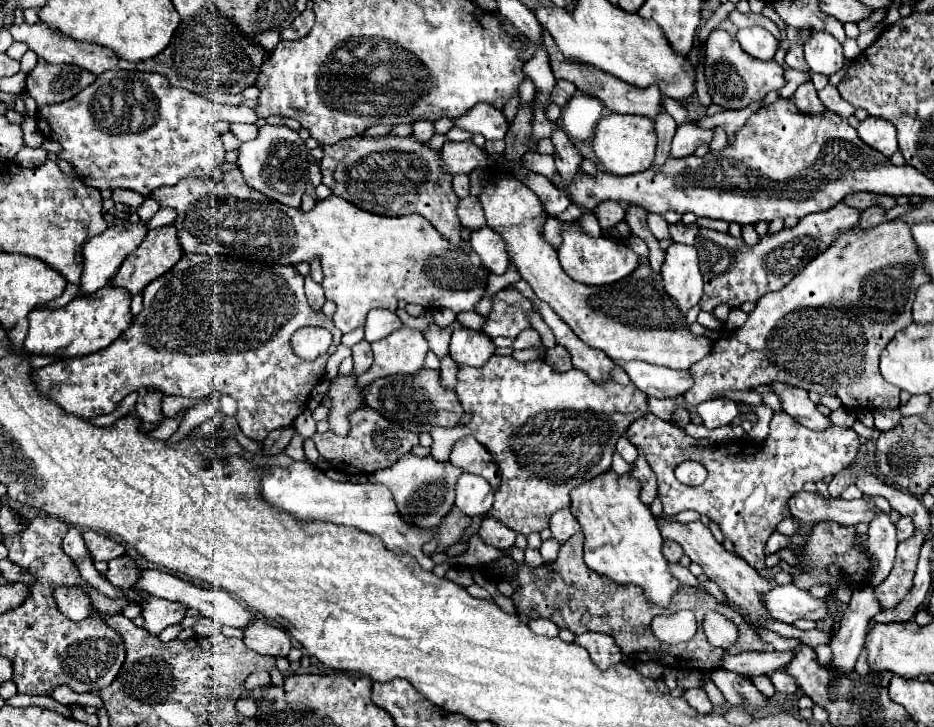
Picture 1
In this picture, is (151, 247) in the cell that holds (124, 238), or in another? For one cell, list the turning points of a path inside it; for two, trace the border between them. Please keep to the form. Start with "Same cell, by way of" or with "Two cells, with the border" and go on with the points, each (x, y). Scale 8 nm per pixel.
Two cells, with the border (109, 285), (110, 280), (116, 275), (128, 254), (134, 252), (144, 241), (147, 229)

